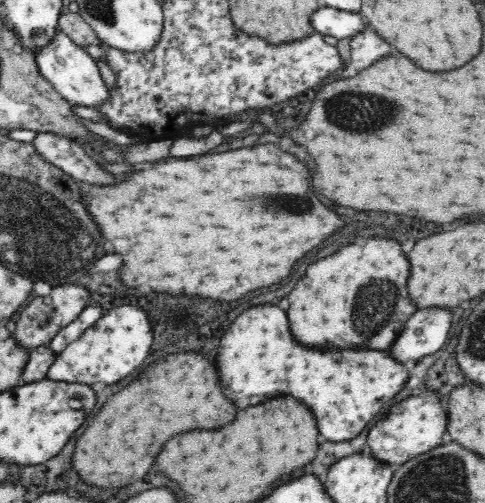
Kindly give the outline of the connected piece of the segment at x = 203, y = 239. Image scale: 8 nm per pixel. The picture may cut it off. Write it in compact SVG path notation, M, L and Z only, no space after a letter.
M272 143L256 144L238 151L202 155L198 159L170 157L170 161L166 159L152 169L120 177L116 185L90 185L84 193L84 203L100 227L102 237L108 239L110 251L118 255L124 253L120 281L128 287L148 285L158 293L236 301L254 289L288 277L298 259L344 227L340 215L318 201L308 177L308 167L292 155Z

